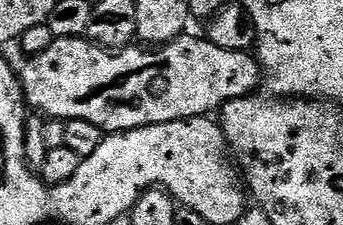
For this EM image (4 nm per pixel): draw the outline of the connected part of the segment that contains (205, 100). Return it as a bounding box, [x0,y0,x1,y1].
[20,36,264,132]

